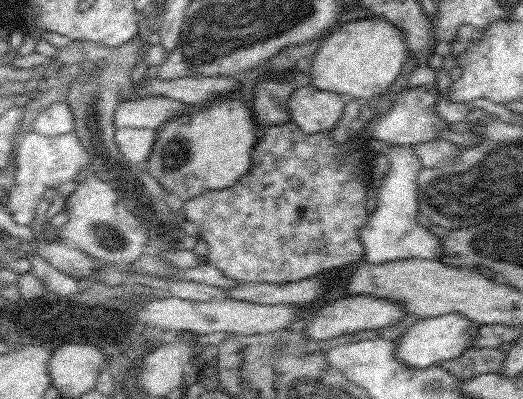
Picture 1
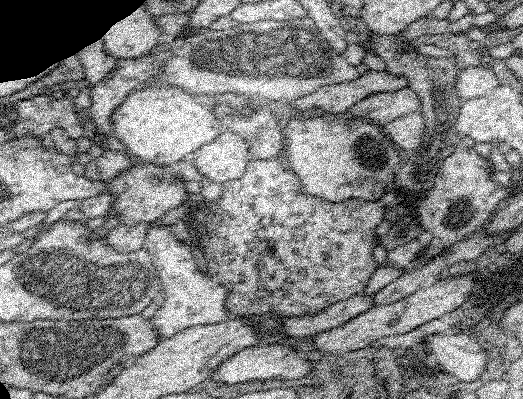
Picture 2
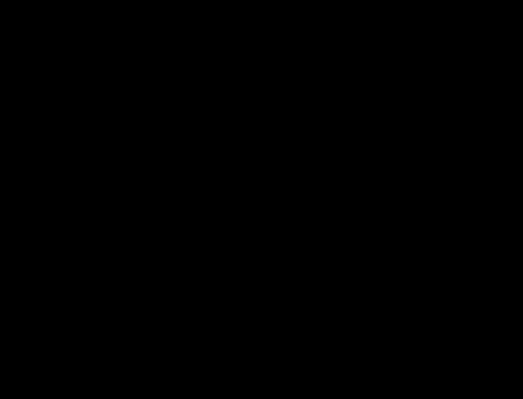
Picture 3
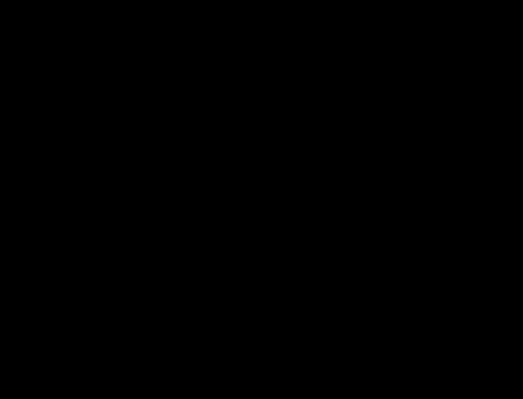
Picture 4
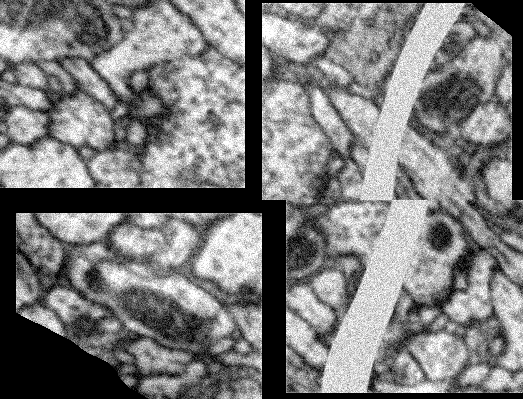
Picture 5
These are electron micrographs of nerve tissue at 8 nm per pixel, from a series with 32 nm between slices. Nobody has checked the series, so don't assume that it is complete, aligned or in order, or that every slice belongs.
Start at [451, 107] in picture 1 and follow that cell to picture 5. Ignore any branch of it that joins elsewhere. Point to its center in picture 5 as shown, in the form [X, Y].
[28, 74]

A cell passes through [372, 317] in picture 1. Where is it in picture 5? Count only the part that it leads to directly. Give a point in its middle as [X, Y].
[286, 37]

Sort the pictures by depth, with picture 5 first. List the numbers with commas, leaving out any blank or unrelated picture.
5, 2, 1

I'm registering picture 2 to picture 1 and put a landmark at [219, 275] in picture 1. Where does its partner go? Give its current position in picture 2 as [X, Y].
[369, 283]

